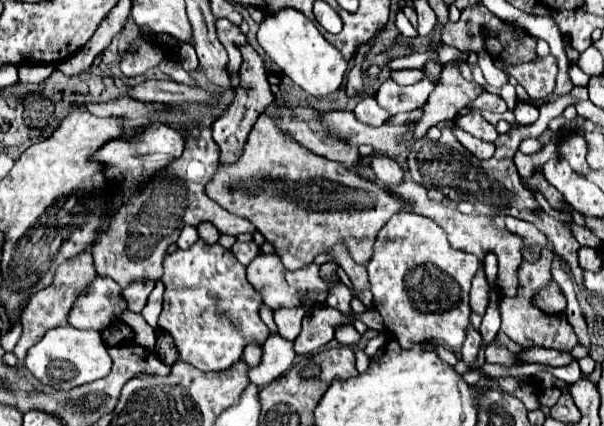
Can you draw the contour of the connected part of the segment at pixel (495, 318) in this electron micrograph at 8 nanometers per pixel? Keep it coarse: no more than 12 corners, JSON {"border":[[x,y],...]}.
{"border":[[498,301],[490,307],[480,323],[482,347],[490,345],[500,329]]}

